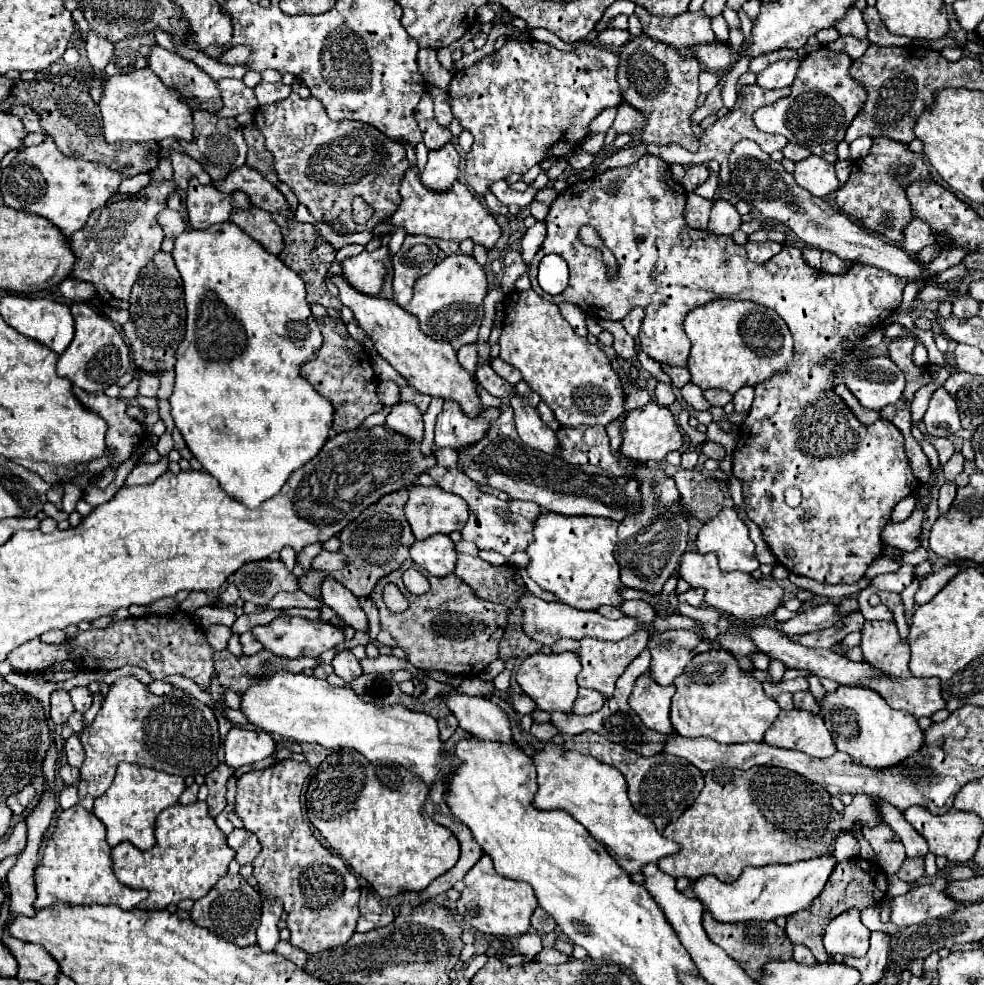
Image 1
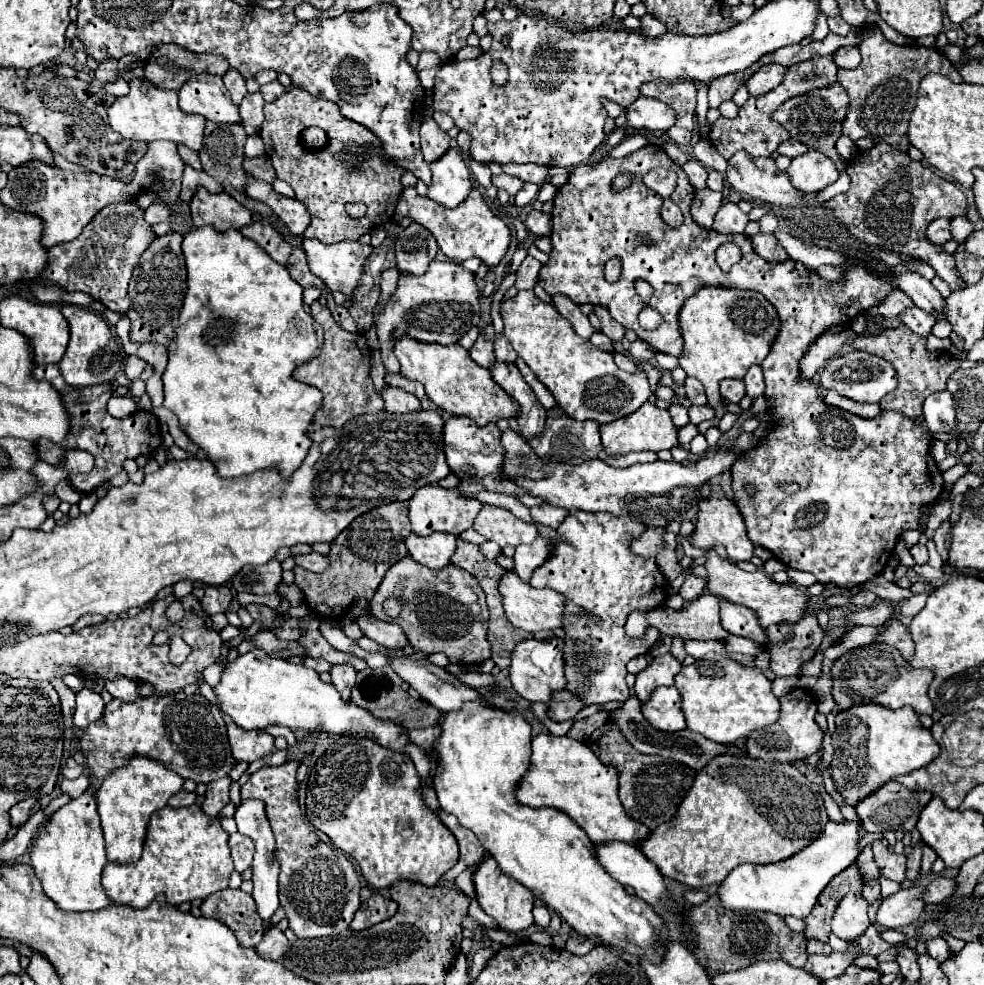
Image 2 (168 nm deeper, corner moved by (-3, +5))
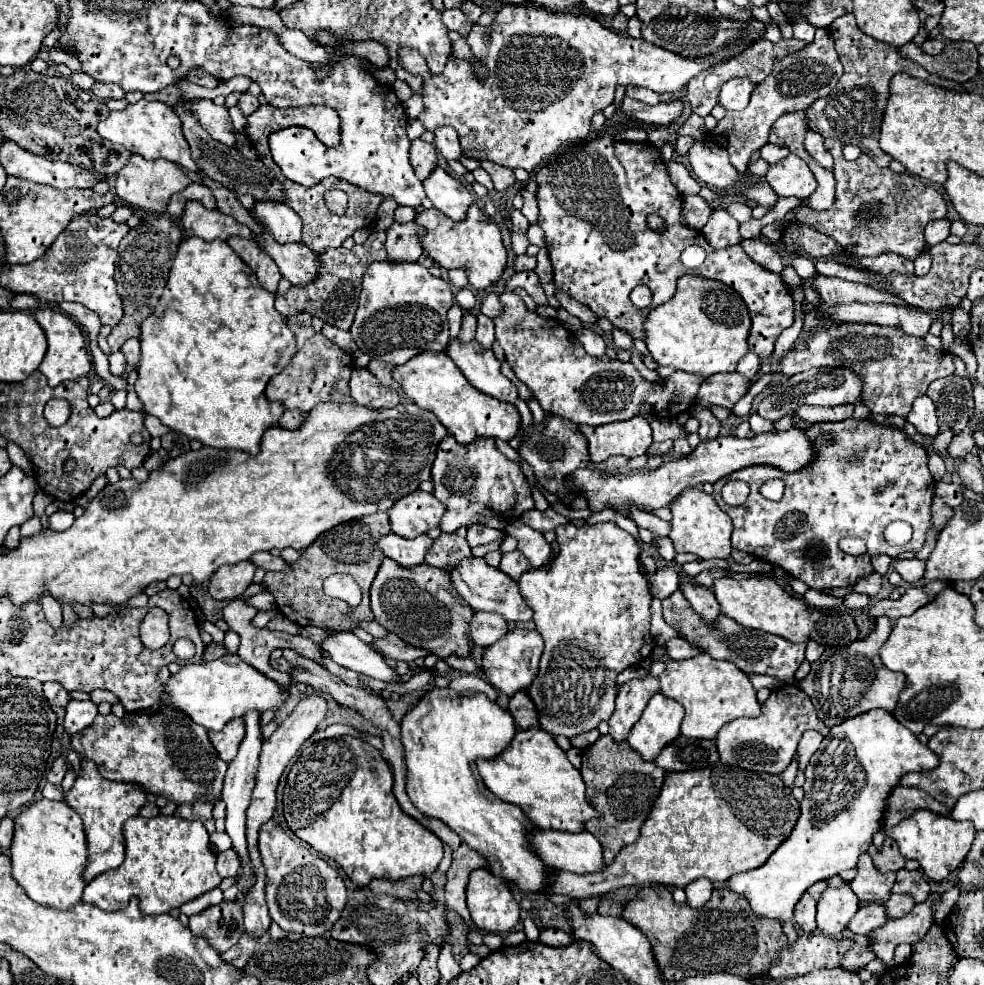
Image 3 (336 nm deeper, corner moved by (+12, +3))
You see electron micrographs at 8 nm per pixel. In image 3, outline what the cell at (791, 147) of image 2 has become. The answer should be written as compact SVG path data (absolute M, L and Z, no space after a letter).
M766 143L766 145L760 149L760 153L762 153L762 159L764 159L768 165L774 165L774 163L778 163L778 161L782 161L784 157L790 155L790 151L788 151L786 147L782 147L782 145L772 145L772 143Z

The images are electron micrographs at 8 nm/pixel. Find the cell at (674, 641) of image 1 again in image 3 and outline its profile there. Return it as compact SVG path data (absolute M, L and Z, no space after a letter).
M646 675L644 679L632 679L620 687L620 693L616 697L616 711L608 721L610 737L616 743L628 737L630 729L640 719L648 699L658 691L660 691L660 683L652 675Z

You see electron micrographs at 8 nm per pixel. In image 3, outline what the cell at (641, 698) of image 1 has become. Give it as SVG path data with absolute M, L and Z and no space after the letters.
M656 693L648 701L640 721L632 727L628 743L644 761L654 761L660 749L670 745L680 735L682 719L684 707L662 693Z

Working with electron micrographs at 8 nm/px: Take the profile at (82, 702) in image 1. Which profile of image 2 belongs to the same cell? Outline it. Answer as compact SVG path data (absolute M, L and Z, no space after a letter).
M87 687L81 689L77 693L77 711L73 715L73 723L77 727L85 729L89 723L99 719L99 715L103 713L103 707L105 707L105 703L103 703L99 693L95 693L95 691L87 689Z

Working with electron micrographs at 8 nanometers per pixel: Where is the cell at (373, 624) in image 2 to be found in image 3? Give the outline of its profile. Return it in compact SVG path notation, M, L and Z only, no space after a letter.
M390 633L388 637L384 639L376 639L374 641L374 647L388 659L394 659L394 661L406 661L406 663L412 663L416 659L424 659L428 653L428 649L416 649L414 645L408 645L404 643L398 635Z

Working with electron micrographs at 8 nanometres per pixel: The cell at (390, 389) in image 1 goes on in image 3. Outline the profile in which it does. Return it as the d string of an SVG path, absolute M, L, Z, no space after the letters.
M376 261L364 273L360 303L358 303L356 319L350 327L350 333L358 349L370 355L372 359L386 361L392 365L402 365L424 351L444 351L450 339L446 313L452 307L452 303L454 303L454 295L452 295L450 283L446 283L444 279L432 277L424 265L410 263L410 261L404 261L400 265L392 265L392 261Z

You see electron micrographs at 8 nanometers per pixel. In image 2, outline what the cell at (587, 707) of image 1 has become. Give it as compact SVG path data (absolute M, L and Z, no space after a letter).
M555 691L553 701L549 703L549 717L553 721L573 719L583 709L583 703L575 699L575 695L567 695L567 691Z

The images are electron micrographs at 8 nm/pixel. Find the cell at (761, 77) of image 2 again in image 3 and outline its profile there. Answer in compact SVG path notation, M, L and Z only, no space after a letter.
M732 79L722 85L718 95L718 105L732 111L746 109L752 91L754 91L754 83L750 83L748 79Z

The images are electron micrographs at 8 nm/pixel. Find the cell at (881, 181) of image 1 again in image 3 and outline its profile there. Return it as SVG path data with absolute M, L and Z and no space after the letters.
M832 137L824 139L824 143L834 157L834 205L828 211L798 207L796 219L806 225L816 225L818 231L832 235L846 251L854 255L874 257L884 251L892 251L908 259L916 259L926 247L924 227L928 221L946 217L944 197L908 173L894 173L888 167L878 167L864 153L856 161L846 161L842 157L842 143Z

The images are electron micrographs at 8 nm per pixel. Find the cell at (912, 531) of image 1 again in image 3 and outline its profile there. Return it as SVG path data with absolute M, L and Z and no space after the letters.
M896 559L892 565L894 565L894 571L910 585L918 583L924 577L924 569L926 569L924 561L920 559Z

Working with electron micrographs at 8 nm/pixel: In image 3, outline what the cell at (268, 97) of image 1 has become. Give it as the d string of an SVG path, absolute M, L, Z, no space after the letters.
M242 93L242 97L238 99L238 107L240 107L240 111L242 111L244 115L252 115L252 113L260 107L260 103L258 103L258 99L252 97L250 93Z

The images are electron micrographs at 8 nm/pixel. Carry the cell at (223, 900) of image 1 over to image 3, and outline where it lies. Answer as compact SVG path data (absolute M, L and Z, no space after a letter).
M222 901L216 907L208 907L206 911L192 915L190 931L204 937L208 945L212 945L212 949L218 953L224 953L242 937L242 919L242 907L236 901Z

